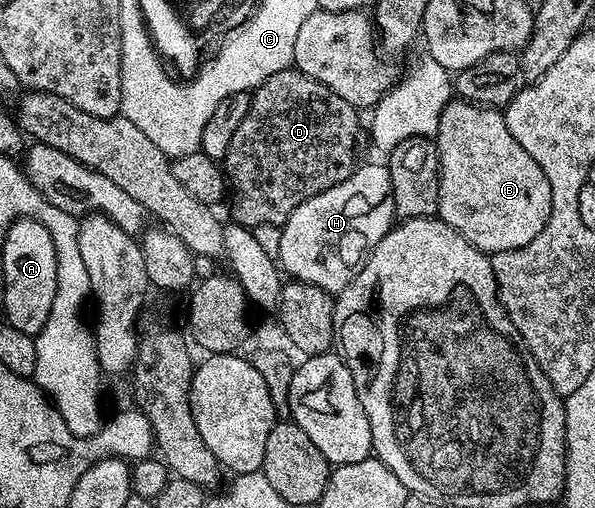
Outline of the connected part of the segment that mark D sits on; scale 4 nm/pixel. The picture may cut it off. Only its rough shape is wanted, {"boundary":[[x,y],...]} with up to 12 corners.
{"boundary":[[289,67],[222,162],[231,220],[282,227],[358,168],[361,114]]}

